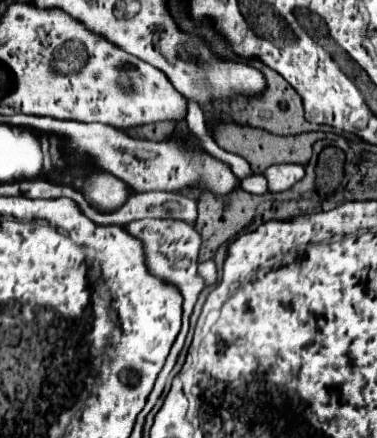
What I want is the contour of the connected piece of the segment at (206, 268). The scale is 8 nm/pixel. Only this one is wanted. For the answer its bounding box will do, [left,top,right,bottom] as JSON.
[198,259,217,286]

